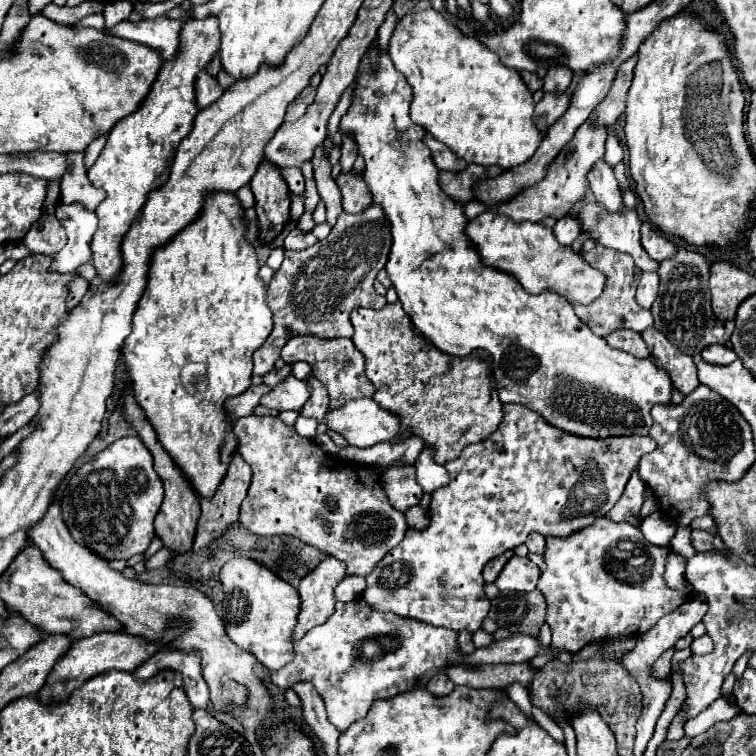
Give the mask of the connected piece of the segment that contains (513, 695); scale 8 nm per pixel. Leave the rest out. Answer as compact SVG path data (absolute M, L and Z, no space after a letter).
M514 683L514 685L506 687L506 691L508 691L510 699L522 709L522 713L524 713L526 717L534 719L534 717L532 717L532 703L530 703L530 697L528 697L528 689L526 689L524 685L520 685L520 683Z

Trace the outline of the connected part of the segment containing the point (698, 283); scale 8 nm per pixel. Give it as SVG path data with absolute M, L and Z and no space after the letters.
M678 249L676 259L660 263L658 269L660 293L650 309L654 315L654 327L662 331L668 337L668 341L686 355L696 355L704 347L714 343L726 343L734 331L732 321L722 323L712 315L708 273L710 265L706 263L704 255L690 249Z

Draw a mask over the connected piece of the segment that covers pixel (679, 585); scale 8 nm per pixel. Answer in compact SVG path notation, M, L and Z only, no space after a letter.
M672 551L672 555L668 555L668 563L666 563L666 575L664 575L664 581L670 585L670 587L676 587L676 589L686 589L688 583L684 579L684 563L686 559L678 553Z

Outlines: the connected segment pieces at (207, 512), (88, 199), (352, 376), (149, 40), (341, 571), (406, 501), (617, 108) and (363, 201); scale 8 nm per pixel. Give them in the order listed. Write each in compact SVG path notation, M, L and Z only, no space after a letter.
M238 451L232 453L230 457L230 465L228 471L224 475L224 481L218 485L216 493L212 497L202 497L200 499L200 519L198 519L198 527L196 527L196 537L194 537L194 549L206 547L212 539L216 539L216 535L220 535L224 531L224 527L228 527L230 523L238 521L238 511L240 511L240 503L246 497L246 491L250 487L250 479L252 479L252 469L248 467L248 463L240 457Z
M66 153L66 161L68 161L68 171L64 173L60 183L62 203L80 201L88 209L96 209L104 199L104 191L98 191L88 181L84 153Z
M294 337L282 349L282 359L286 363L306 361L312 365L316 379L328 389L330 409L342 407L344 403L360 397L372 397L376 387L364 375L364 355L354 347L352 339L320 339L320 337Z
M162 15L156 19L140 19L138 23L122 21L118 27L110 31L110 35L142 43L146 47L156 49L164 59L172 59L176 55L180 27L182 27L180 21Z
M326 555L314 571L300 579L300 615L294 631L294 639L300 639L308 629L324 623L336 605L334 587L346 577L344 561Z
M406 465L402 469L392 467L384 473L384 489L394 509L406 513L410 507L418 505L422 499L422 487L416 483L414 465Z
M636 55L630 57L624 65L618 67L618 73L612 81L612 87L610 87L608 95L600 101L600 105L596 105L596 109L592 113L592 125L594 127L610 127L624 113L626 93L628 93L630 83L632 83L634 65L636 65Z
M342 173L338 175L338 187L342 191L342 205L346 213L360 213L364 207L372 203L372 195L366 189L366 183L362 177L356 177L354 173Z

